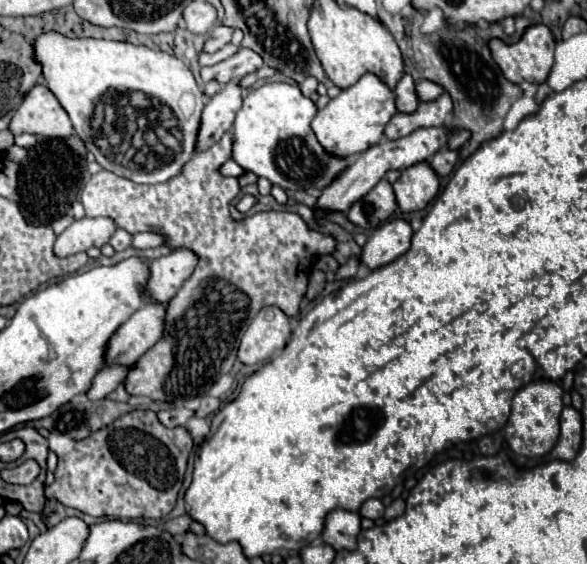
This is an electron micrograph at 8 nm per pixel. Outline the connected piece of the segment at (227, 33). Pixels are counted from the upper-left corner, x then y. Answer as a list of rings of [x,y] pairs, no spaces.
[[[218,25],[218,27],[210,33],[210,37],[206,39],[204,51],[206,51],[206,53],[214,53],[214,51],[222,49],[226,43],[230,43],[232,33],[234,33],[232,27],[228,27],[228,25]]]

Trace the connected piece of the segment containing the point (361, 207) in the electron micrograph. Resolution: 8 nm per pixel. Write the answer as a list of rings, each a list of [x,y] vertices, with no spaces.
[[[382,179],[366,197],[350,207],[348,219],[360,229],[376,229],[396,211],[396,207],[394,189],[386,179]]]

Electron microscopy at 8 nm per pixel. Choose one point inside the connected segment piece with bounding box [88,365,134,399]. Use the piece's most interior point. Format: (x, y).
(111, 377)

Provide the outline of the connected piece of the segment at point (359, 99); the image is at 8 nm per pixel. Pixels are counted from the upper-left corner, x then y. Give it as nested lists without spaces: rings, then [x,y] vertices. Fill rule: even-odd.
[[[364,73],[352,87],[342,89],[312,121],[312,131],[328,153],[350,157],[376,145],[384,137],[384,127],[398,113],[394,91],[374,73]]]

